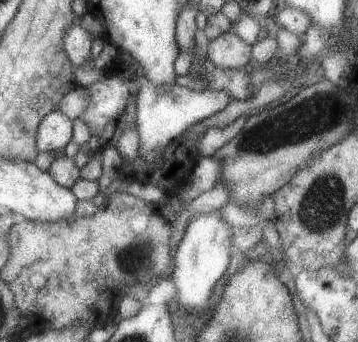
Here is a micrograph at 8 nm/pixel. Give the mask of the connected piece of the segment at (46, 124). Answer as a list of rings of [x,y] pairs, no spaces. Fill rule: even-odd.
[[[58,111],[45,114],[38,125],[37,148],[41,152],[58,152],[62,150],[72,137],[72,120]]]

